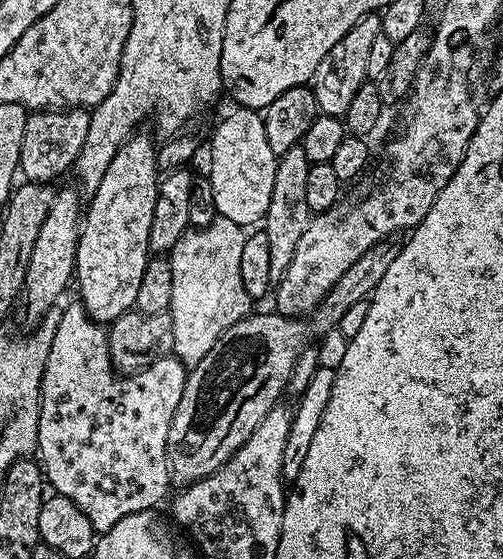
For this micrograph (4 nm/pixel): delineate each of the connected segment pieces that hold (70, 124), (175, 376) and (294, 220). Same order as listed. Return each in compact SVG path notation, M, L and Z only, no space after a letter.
M66 108L63 110L36 110L28 117L19 162L19 175L25 181L52 184L75 165L78 154L82 150L82 142L86 142L86 133L90 130L90 115L82 108Z
M80 302L59 313L50 354L40 383L38 463L44 479L57 496L65 496L84 512L96 534L109 532L122 518L155 509L169 495L170 437L188 381L185 365L169 354L141 372L121 374L112 367L107 331L88 316Z
M297 146L287 150L276 161L274 174L274 190L270 193L270 206L264 215L262 230L269 236L270 242L270 280L278 281L286 274L286 266L290 266L290 258L294 258L294 250L298 250L298 242L302 234L306 234L308 221L313 212L306 206L306 174L308 173L306 150Z

